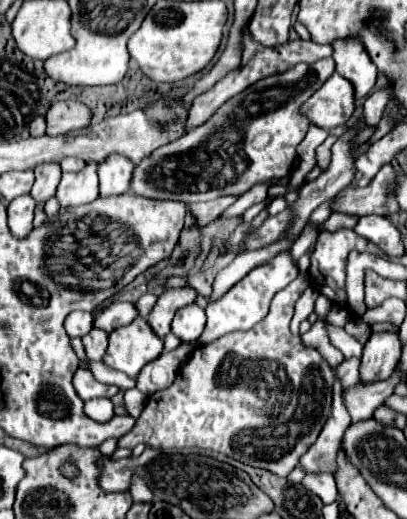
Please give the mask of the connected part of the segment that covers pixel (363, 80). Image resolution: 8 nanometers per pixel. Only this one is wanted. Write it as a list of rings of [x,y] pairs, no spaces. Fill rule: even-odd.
[[[356,39],[334,41],[332,47],[334,47],[332,59],[336,63],[336,71],[354,85],[356,99],[368,97],[368,93],[376,83],[378,71],[370,61],[370,57],[366,55],[366,49]]]

